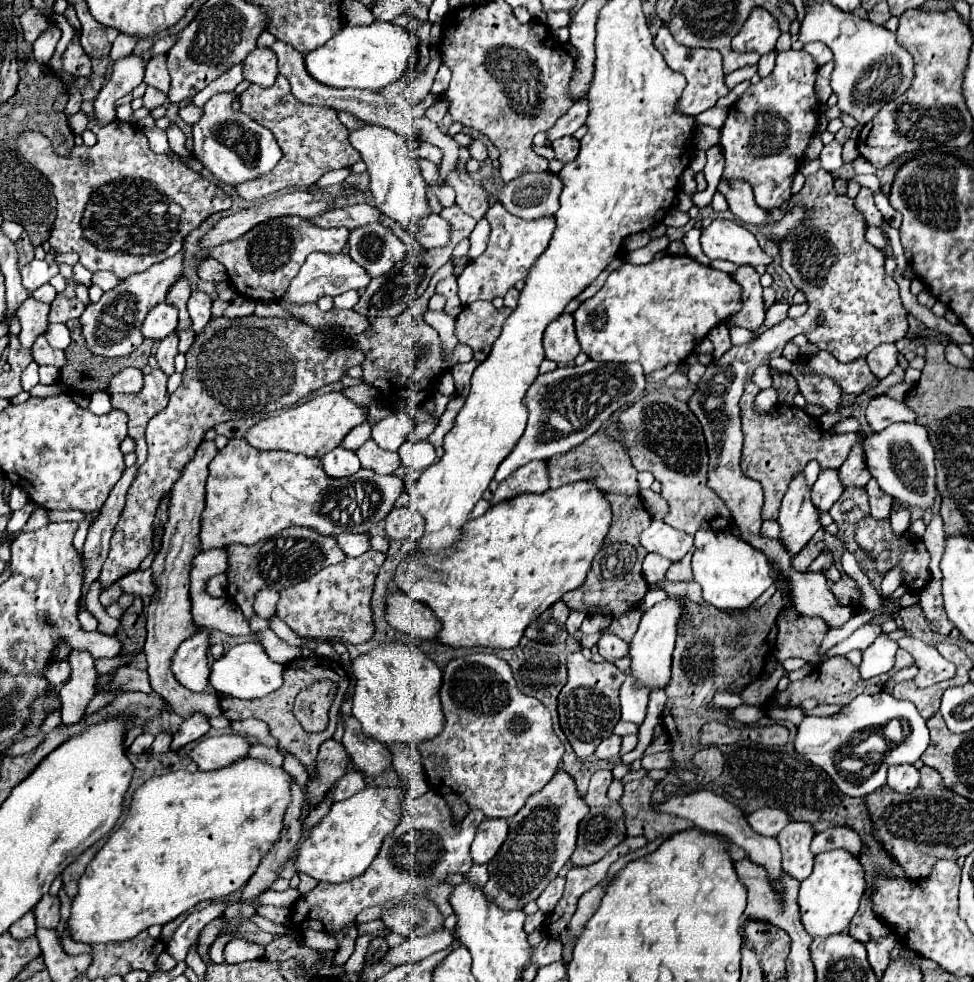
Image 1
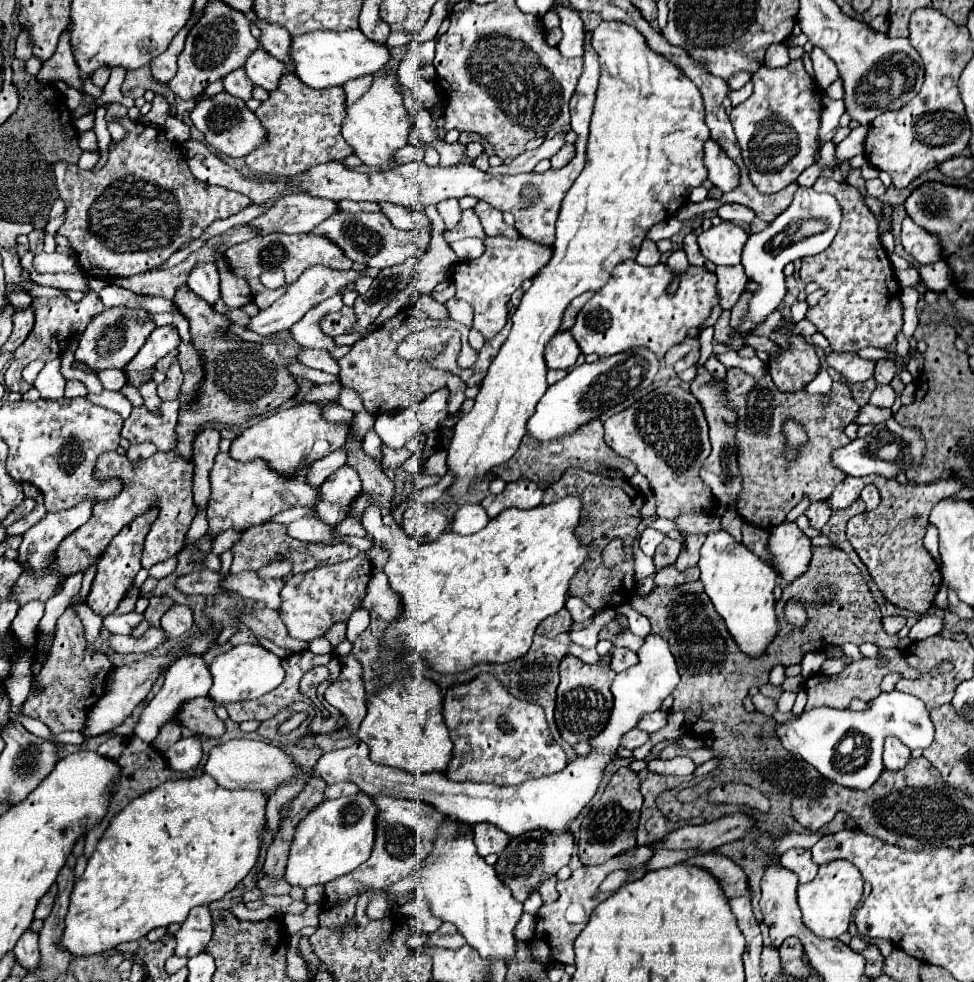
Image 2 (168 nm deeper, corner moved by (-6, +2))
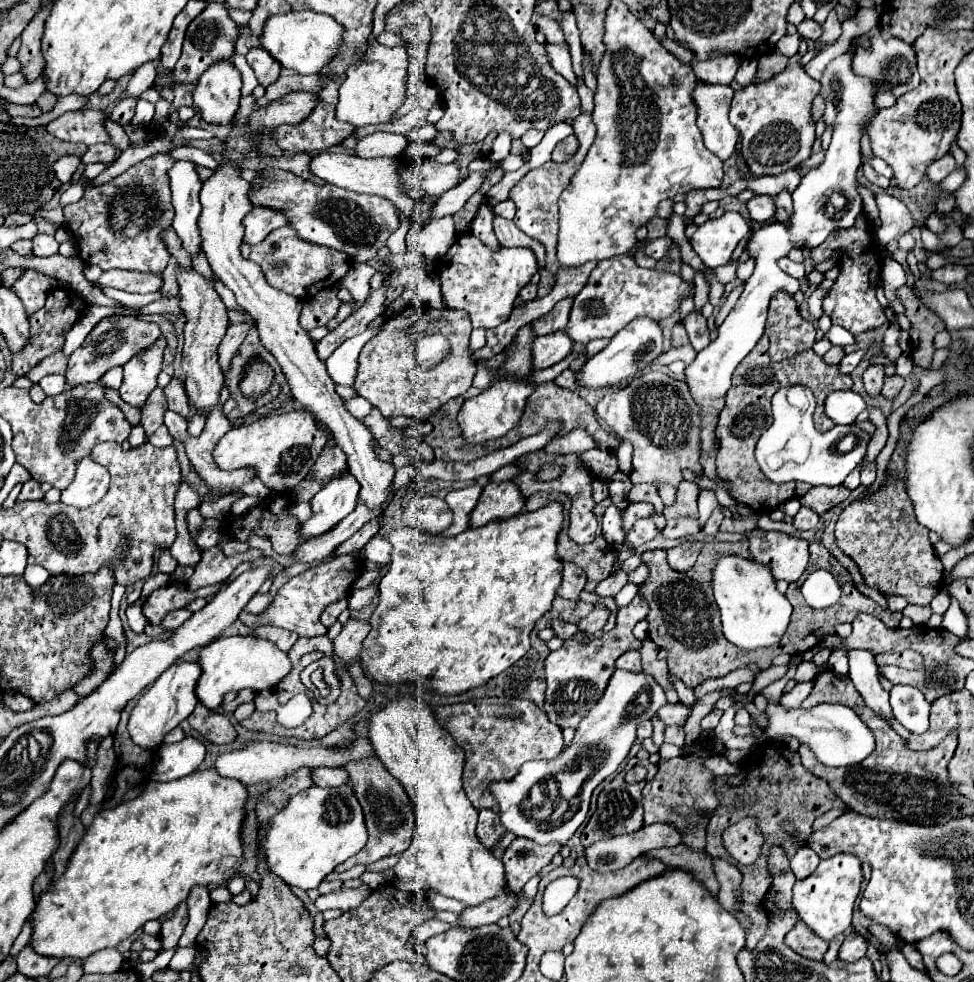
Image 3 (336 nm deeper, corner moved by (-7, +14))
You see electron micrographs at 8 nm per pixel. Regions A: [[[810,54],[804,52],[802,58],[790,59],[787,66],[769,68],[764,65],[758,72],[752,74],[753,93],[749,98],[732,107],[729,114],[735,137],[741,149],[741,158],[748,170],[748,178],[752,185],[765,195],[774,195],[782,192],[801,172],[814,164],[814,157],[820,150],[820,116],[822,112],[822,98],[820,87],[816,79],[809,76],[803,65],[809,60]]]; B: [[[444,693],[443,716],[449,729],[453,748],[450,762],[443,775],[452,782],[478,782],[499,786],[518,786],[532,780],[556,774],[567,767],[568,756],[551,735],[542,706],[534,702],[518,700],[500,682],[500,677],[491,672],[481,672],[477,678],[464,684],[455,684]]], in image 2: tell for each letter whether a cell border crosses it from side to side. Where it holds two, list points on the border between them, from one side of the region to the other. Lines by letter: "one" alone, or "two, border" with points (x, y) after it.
A: one
B: one

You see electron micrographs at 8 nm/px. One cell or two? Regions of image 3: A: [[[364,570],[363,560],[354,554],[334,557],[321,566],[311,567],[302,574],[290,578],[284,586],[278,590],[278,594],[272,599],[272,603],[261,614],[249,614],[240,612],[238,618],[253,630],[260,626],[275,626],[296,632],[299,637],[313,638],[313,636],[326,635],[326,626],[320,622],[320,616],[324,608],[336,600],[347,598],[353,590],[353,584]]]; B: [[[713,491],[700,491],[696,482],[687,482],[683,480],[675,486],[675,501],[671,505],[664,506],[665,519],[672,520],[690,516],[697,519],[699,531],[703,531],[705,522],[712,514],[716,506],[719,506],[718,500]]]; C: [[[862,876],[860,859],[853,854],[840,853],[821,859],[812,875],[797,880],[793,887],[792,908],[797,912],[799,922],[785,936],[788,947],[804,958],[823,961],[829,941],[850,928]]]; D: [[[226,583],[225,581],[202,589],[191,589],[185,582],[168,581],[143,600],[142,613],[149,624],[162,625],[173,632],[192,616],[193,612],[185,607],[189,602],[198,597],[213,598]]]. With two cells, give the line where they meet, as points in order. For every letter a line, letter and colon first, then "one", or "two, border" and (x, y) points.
A: one
B: two, border (699, 490), (696, 497), (697, 519)
C: two, border (799, 921), (814, 933), (828, 941)
D: two, border (185, 607), (179, 607), (170, 611), (163, 618), (161, 624)

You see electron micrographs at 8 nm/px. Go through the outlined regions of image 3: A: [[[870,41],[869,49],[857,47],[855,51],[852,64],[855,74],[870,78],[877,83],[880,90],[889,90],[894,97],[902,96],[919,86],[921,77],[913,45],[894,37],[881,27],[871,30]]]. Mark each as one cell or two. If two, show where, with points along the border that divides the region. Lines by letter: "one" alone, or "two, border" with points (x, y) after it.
A: one

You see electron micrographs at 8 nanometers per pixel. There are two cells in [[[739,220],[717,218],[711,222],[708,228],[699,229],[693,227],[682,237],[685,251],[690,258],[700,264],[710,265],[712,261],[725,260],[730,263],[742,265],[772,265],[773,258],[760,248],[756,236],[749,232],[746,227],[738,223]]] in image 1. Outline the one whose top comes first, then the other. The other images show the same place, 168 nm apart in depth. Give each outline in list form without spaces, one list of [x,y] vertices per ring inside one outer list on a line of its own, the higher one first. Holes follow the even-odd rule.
[[[717,218],[711,222],[708,228],[701,229],[701,248],[703,253],[708,256],[711,261],[725,260],[730,263],[742,265],[772,265],[773,258],[760,248],[756,236],[749,232],[746,227],[738,223],[739,220],[728,220]]]
[[[693,227],[690,229],[685,236],[682,237],[685,251],[690,258],[697,260],[700,264],[710,265],[711,259],[703,253],[703,249],[700,244],[701,229]]]

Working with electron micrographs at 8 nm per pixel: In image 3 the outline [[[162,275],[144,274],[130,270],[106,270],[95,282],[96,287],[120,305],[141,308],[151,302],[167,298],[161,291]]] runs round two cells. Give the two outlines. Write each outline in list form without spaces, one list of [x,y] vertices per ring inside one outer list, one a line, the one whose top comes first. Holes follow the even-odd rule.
[[[106,270],[95,282],[96,287],[116,288],[124,292],[146,294],[158,292],[163,288],[162,275],[144,274],[130,270]]]
[[[100,288],[108,298],[115,299],[120,305],[125,306],[136,306],[141,308],[151,302],[158,301],[162,298],[167,298],[167,295],[161,290],[158,292],[148,292],[146,294],[138,294],[137,292],[124,292],[124,290],[118,290],[116,288]]]

